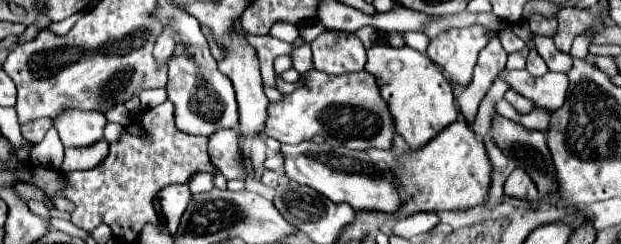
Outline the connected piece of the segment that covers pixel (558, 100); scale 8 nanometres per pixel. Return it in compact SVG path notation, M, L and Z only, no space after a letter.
M502 69L498 79L506 81L516 93L530 99L538 109L550 109L552 113L562 107L568 77L564 73L546 73L544 77L532 77L528 71L508 71Z

